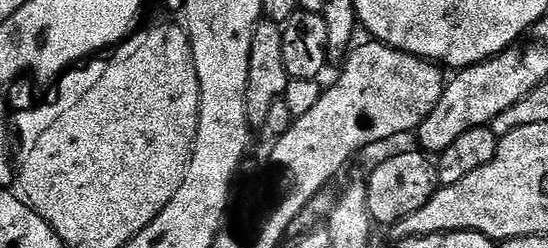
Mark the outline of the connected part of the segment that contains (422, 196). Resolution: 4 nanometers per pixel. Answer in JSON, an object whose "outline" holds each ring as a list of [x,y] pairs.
{"outline":[[[413,148],[405,154],[396,154],[385,162],[380,162],[372,170],[372,175],[367,175],[368,207],[373,223],[390,228],[398,220],[406,220],[413,212],[418,212],[426,200],[435,196],[440,189],[440,177],[436,171],[436,162],[427,153]]]}

